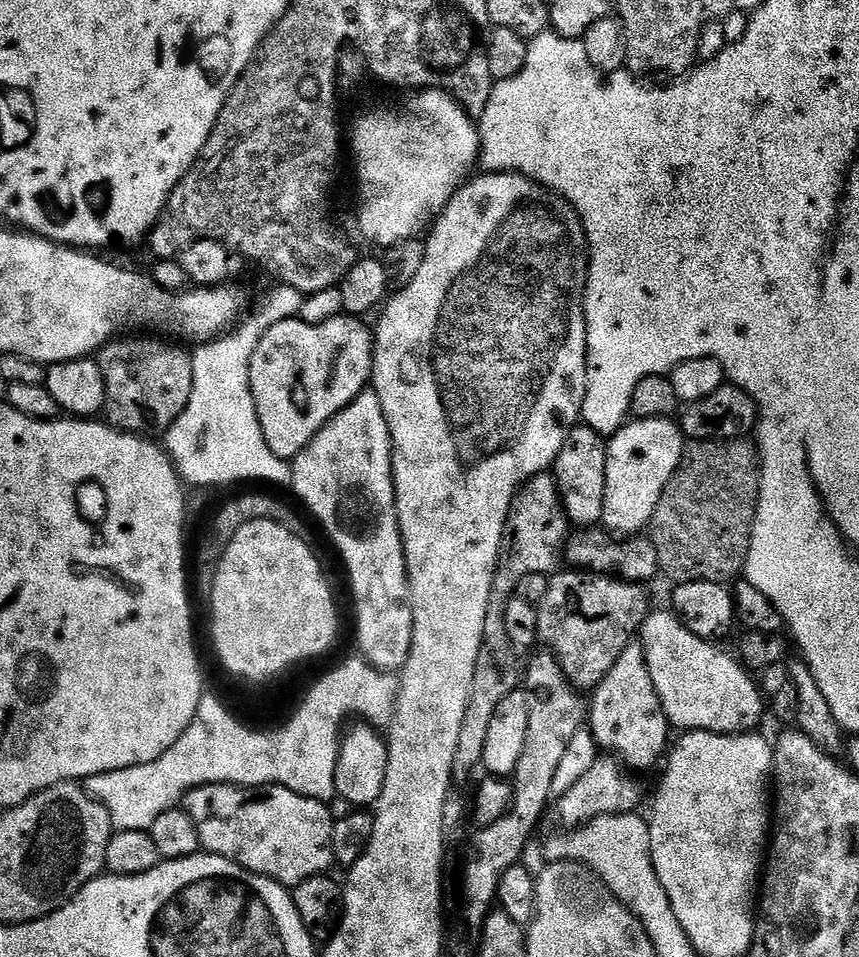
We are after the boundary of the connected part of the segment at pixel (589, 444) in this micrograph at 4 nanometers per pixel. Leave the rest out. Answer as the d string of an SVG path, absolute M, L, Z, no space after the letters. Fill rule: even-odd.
M577 426L568 433L562 450L556 455L554 475L560 485L560 499L564 501L564 510L573 525L596 526L603 521L607 465L608 444L601 433L587 426Z

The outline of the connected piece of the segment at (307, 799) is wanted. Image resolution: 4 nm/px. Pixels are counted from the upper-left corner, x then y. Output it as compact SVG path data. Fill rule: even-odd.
M202 784L193 788L182 801L188 816L196 823L200 847L213 856L225 856L243 868L268 876L285 886L301 884L306 878L318 876L333 867L332 826L334 816L328 813L329 805L312 796L303 796L284 784L248 787L238 784Z

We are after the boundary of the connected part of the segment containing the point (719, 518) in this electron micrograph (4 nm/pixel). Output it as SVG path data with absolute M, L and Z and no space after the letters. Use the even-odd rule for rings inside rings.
M717 438L714 440L693 440L680 453L680 461L662 494L656 503L656 513L650 521L650 539L656 543L658 549L658 558L660 559L661 569L665 573L673 572L674 575L680 576L684 580L715 580L717 582L735 581L737 577L745 571L748 562L748 551L752 545L752 531L756 525L756 518L760 511L760 470L762 461L755 443L751 444L751 439L737 438L735 440L726 440Z

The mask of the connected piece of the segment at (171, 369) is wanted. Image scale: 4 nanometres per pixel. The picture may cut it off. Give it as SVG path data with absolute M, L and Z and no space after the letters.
M119 340L109 343L98 359L110 381L111 403L116 403L124 419L123 427L136 434L167 433L186 410L194 390L193 353L164 340Z

